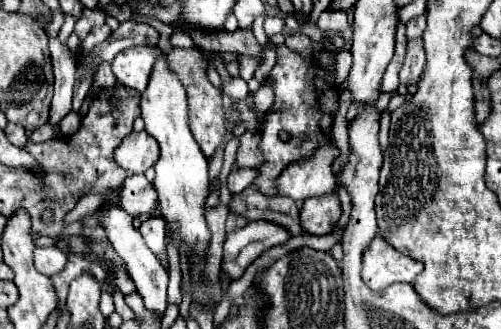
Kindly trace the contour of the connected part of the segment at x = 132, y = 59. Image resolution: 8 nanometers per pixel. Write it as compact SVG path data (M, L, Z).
M133 46L119 52L111 64L117 82L143 92L149 82L149 74L153 72L153 62L157 62L161 54L159 46Z

